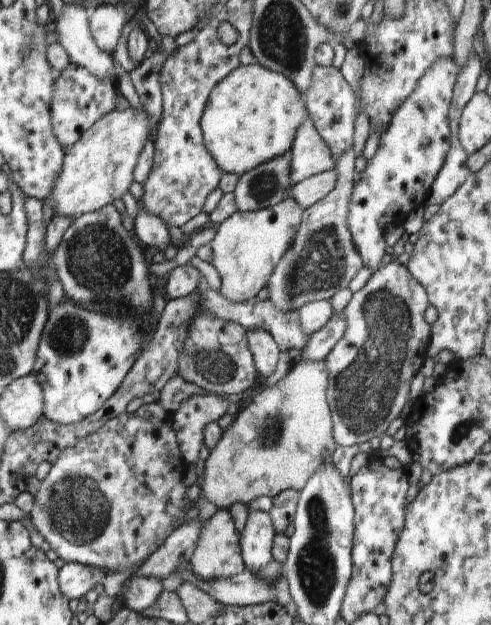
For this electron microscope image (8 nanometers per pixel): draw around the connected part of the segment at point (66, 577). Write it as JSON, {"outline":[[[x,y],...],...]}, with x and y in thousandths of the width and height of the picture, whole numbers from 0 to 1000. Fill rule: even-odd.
{"outline":[[[134,901],[120,910],[116,930],[122,947],[141,960],[171,957],[179,946],[208,931],[224,918],[214,912],[181,907],[163,901]]]}

